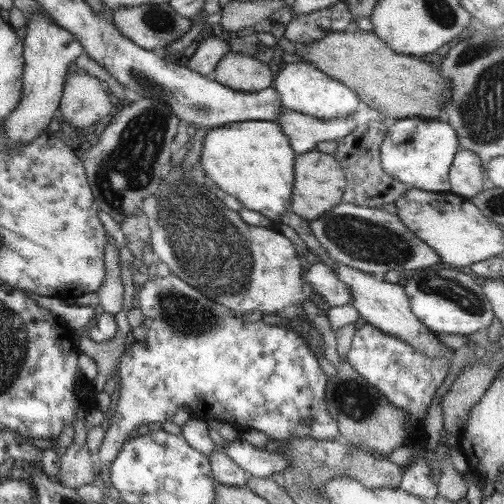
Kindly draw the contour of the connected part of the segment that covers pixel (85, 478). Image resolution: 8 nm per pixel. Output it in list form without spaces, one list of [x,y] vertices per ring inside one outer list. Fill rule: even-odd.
[[[85,441],[77,445],[71,442],[59,462],[57,482],[64,487],[77,489],[84,484],[92,484],[97,473],[93,467],[94,456],[89,455]]]

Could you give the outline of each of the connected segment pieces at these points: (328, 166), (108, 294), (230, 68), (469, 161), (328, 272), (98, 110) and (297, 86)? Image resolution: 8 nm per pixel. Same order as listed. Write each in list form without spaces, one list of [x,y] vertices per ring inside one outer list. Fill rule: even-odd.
[[[317,150],[296,155],[290,210],[306,221],[315,220],[321,213],[340,203],[346,185],[344,177],[333,155]]]
[[[107,243],[103,253],[105,278],[96,293],[98,305],[102,307],[103,312],[113,316],[121,311],[121,301],[123,300],[118,260],[118,250],[113,244]]]
[[[231,52],[223,54],[223,58],[215,66],[211,77],[221,86],[241,93],[257,93],[259,90],[271,86],[273,82],[273,76],[271,76],[268,66],[259,62],[255,56],[249,57]]]
[[[459,148],[447,174],[449,192],[468,200],[481,191],[484,183],[481,162],[475,153]]]
[[[315,263],[310,265],[307,271],[302,273],[302,281],[305,290],[311,290],[315,294],[319,294],[329,306],[343,306],[352,301],[349,289],[341,282],[337,275],[323,263]]]
[[[72,68],[65,78],[58,110],[62,120],[75,130],[87,130],[109,114],[111,102],[103,83]]]
[[[295,62],[281,68],[275,76],[273,88],[283,108],[319,120],[349,117],[355,113],[359,104],[358,97],[346,86],[305,62]]]

